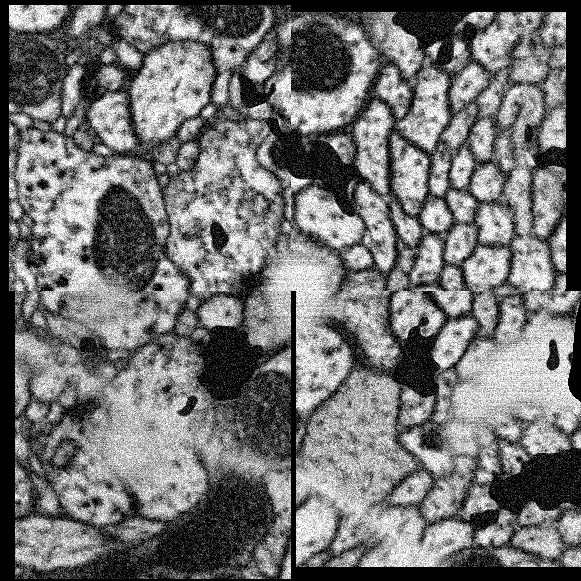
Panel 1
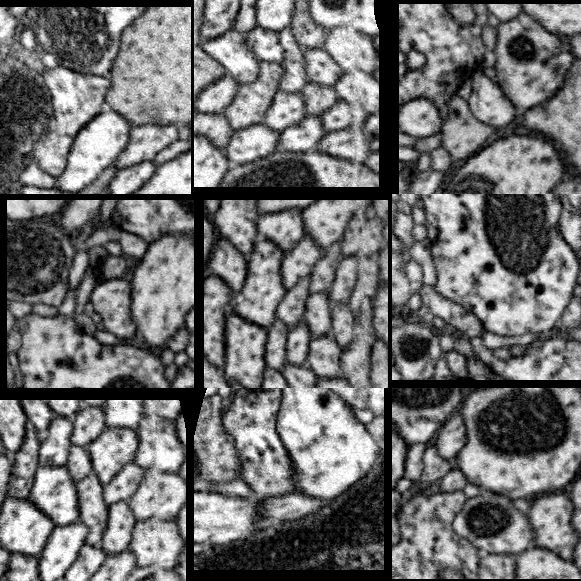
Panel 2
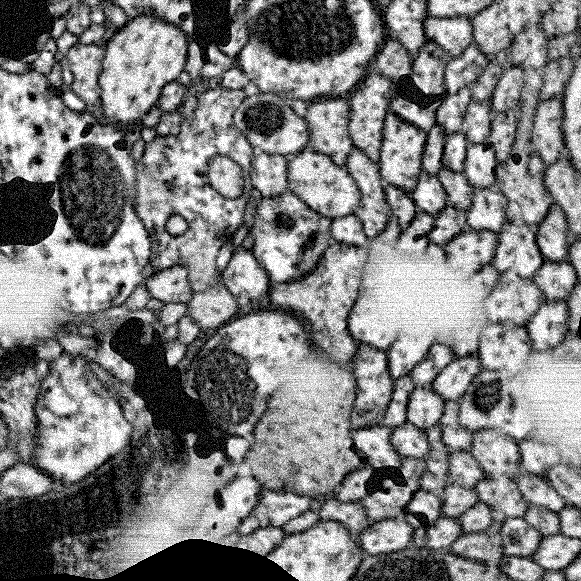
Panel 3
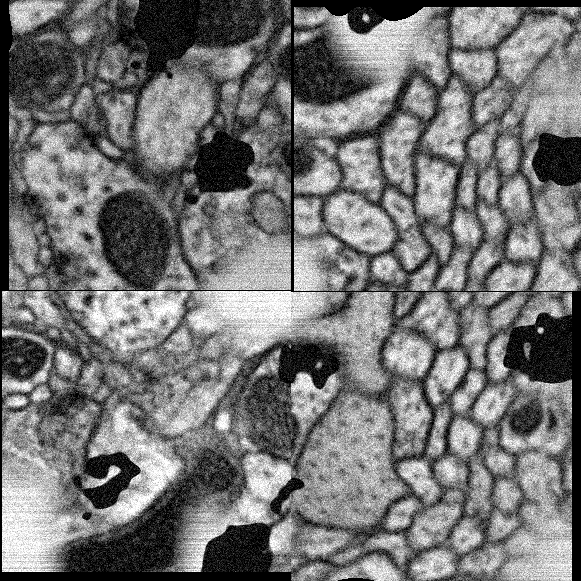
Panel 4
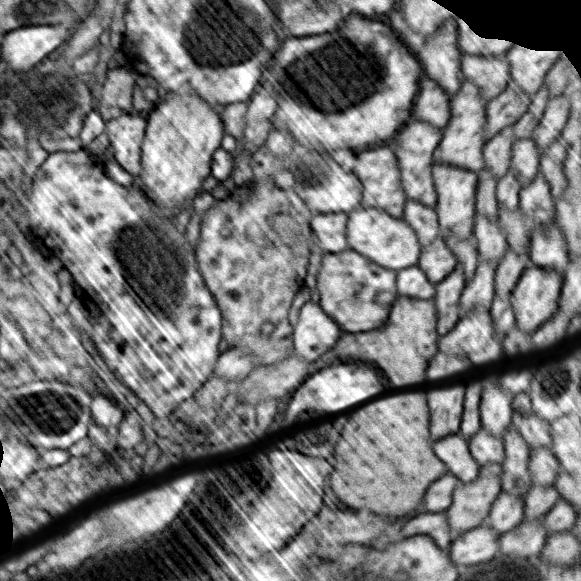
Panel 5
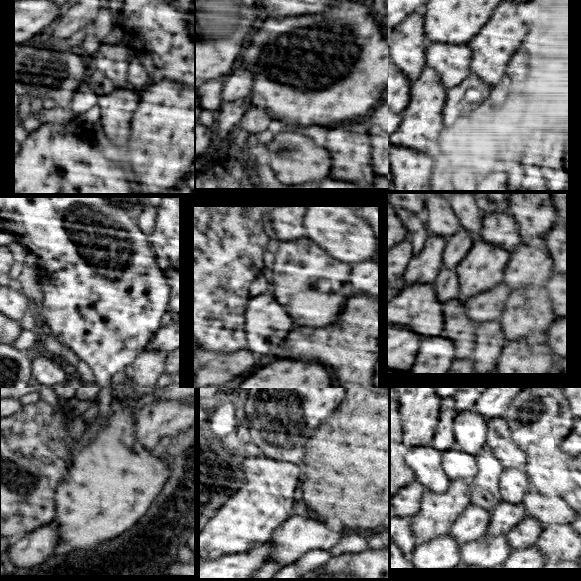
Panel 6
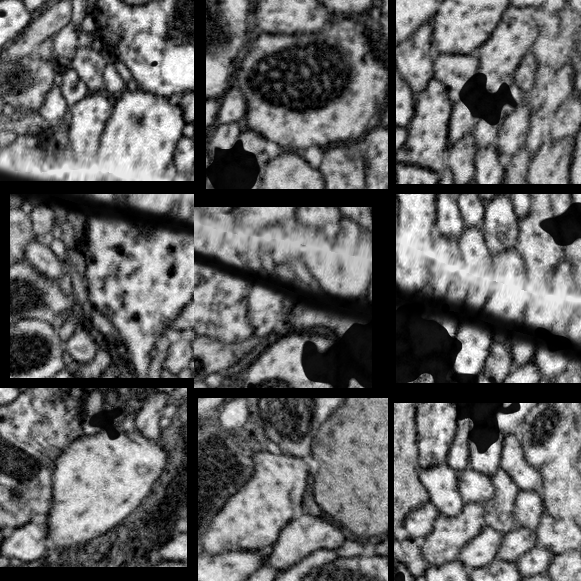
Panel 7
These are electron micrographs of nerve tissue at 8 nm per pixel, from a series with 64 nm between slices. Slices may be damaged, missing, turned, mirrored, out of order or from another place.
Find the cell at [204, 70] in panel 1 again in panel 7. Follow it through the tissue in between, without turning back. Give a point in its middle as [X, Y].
[138, 142]

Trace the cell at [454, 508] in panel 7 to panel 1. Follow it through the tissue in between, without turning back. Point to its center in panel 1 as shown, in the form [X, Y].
[429, 444]

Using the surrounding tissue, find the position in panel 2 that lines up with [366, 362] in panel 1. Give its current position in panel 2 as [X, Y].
[578, 172]

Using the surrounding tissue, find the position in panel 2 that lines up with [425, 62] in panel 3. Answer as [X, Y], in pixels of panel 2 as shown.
[258, 264]

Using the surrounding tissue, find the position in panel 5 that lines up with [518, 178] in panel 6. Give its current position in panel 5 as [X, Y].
[560, 189]

